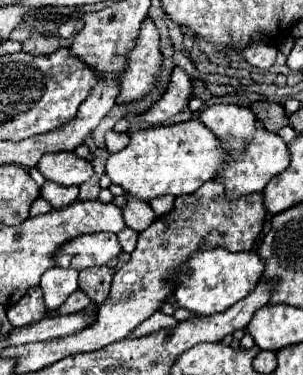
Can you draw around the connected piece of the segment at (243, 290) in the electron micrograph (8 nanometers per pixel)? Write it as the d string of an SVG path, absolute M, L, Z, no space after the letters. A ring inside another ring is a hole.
M222 247L218 249L210 249L210 251L200 251L198 255L194 255L188 263L184 263L182 267L182 275L180 275L180 283L174 291L174 297L178 301L178 307L184 307L188 311L194 311L198 315L214 315L214 313L224 313L228 307L232 307L236 301L244 299L260 281L264 271L264 261L260 259L260 255L254 251L254 255L250 253L230 253Z

